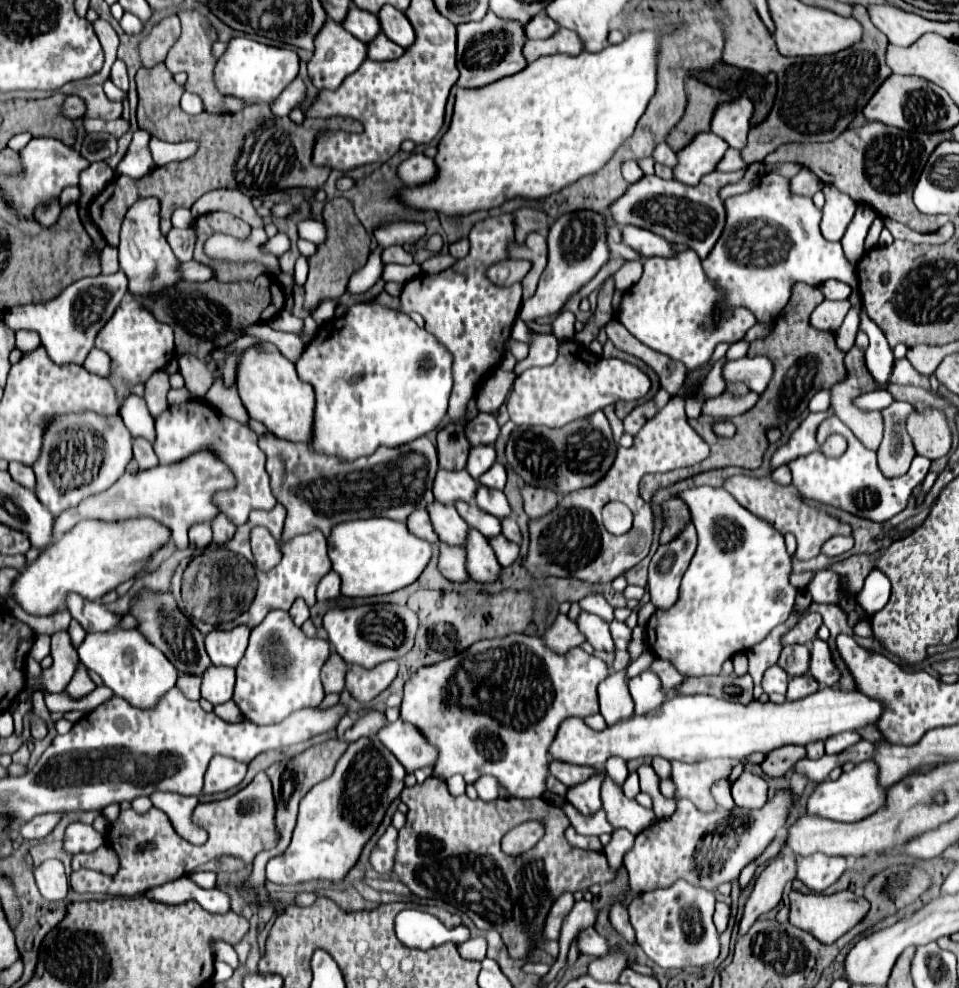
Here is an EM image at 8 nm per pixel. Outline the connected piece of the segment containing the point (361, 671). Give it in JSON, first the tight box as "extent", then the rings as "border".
{"extent":[347,660,399,702],"border":[[[395,660],[383,662],[371,670],[361,666],[351,666],[347,672],[347,690],[359,702],[371,702],[397,678],[399,664]]]}

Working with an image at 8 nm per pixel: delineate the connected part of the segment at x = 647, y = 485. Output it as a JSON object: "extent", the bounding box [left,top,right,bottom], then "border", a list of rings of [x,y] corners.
{"extent":[641,282,841,504],"border":[[[803,282],[793,286],[793,296],[791,296],[789,304],[783,308],[781,316],[777,316],[775,326],[769,332],[769,336],[751,342],[751,348],[749,348],[749,356],[765,356],[767,354],[775,364],[775,374],[773,374],[773,380],[771,380],[769,388],[765,390],[765,394],[761,394],[755,408],[751,408],[747,414],[731,420],[737,428],[733,438],[717,436],[713,432],[713,420],[707,416],[689,420],[691,428],[697,430],[699,436],[711,446],[711,456],[707,460],[703,460],[701,464],[695,464],[689,468],[673,470],[673,472],[661,474],[661,476],[645,476],[641,480],[641,498],[647,504],[653,502],[653,496],[659,488],[671,486],[679,480],[691,478],[695,474],[701,474],[701,472],[707,472],[713,468],[725,468],[725,466],[739,466],[739,468],[747,468],[747,470],[759,468],[763,462],[763,454],[769,446],[767,432],[771,428],[783,428],[785,420],[799,418],[805,412],[807,402],[819,390],[829,390],[837,382],[841,382],[841,364],[833,364],[833,362],[841,362],[841,360],[835,360],[835,344],[831,340],[831,332],[817,330],[809,324],[809,316],[815,310],[815,302],[819,302],[819,288],[803,284]]]}

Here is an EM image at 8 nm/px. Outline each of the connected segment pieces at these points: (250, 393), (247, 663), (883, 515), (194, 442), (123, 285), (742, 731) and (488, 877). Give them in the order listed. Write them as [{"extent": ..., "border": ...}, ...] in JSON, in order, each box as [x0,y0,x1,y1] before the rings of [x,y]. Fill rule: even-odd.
[{"extent":[237,342,315,444],"border":[[[269,342],[247,348],[237,368],[237,390],[253,420],[263,422],[271,434],[289,442],[311,444],[315,424],[315,392],[311,384],[299,380],[295,364],[285,360]]]},{"extent":[233,610,331,724],"border":[[[273,610],[251,630],[245,658],[237,666],[237,684],[233,700],[255,724],[279,724],[289,714],[319,706],[325,692],[319,672],[331,654],[331,646],[321,638],[307,638],[285,610]]]},{"extent":[789,416,931,522],"border":[[[835,416],[827,418],[819,424],[817,444],[821,446],[831,434],[841,434],[847,440],[849,446],[843,456],[829,458],[821,450],[817,450],[813,454],[807,454],[807,456],[801,456],[801,458],[795,458],[793,462],[789,462],[789,468],[793,474],[793,486],[799,490],[799,494],[807,500],[829,504],[833,508],[841,508],[845,512],[851,512],[855,516],[861,516],[861,518],[867,518],[873,522],[887,522],[895,514],[905,510],[905,506],[911,498],[911,492],[925,480],[925,476],[931,468],[931,460],[923,458],[923,456],[915,456],[907,474],[903,474],[899,478],[885,478],[877,466],[877,454],[873,450],[865,448],[855,438],[855,434],[843,422],[839,422]]]},{"extent":[153,400,277,524],"border":[[[191,400],[167,408],[155,420],[155,430],[157,430],[157,440],[153,448],[159,458],[159,464],[173,464],[187,458],[193,452],[211,448],[233,470],[237,478],[237,488],[231,492],[219,492],[215,496],[215,504],[235,524],[245,524],[251,510],[271,510],[277,504],[269,486],[269,474],[265,472],[265,454],[257,446],[257,434],[251,428],[219,414],[203,400]]]},{"extent":[5,272,127,366],"border":[[[123,272],[111,276],[97,276],[97,278],[81,278],[61,296],[43,304],[28,304],[14,307],[5,313],[5,324],[11,330],[33,330],[39,334],[41,344],[45,346],[49,358],[57,366],[65,364],[83,364],[87,354],[93,348],[97,332],[105,326],[105,322],[113,316],[115,308],[127,294],[127,278]]]},{"extent":[549,688,885,768],"border":[[[823,688],[797,702],[761,704],[755,700],[747,706],[707,694],[677,694],[659,710],[643,716],[633,714],[629,720],[607,726],[603,732],[591,730],[581,718],[567,718],[559,726],[549,754],[551,758],[567,764],[593,768],[601,768],[609,756],[621,756],[623,760],[663,756],[679,762],[701,762],[713,758],[743,760],[753,752],[771,752],[785,744],[807,746],[841,732],[857,732],[865,726],[875,726],[883,712],[885,704],[881,700],[869,698],[859,690],[841,688]]]},{"extent":[393,776,617,960],"border":[[[431,776],[423,784],[405,788],[401,792],[401,800],[409,806],[409,812],[407,812],[405,828],[399,830],[393,874],[401,882],[405,882],[415,896],[435,898],[445,904],[451,904],[453,908],[465,912],[477,928],[497,930],[513,960],[531,958],[533,950],[539,944],[539,938],[543,938],[545,920],[557,896],[561,896],[563,892],[577,892],[577,890],[585,892],[593,884],[607,884],[617,876],[617,870],[609,866],[605,854],[575,848],[565,840],[565,826],[569,826],[569,820],[559,806],[549,804],[549,800],[545,798],[533,798],[533,800],[499,798],[493,802],[483,802],[481,798],[471,800],[465,794],[455,798],[449,794],[447,784],[443,780]],[[529,820],[541,822],[545,828],[545,836],[533,846],[533,850],[521,856],[513,858],[503,854],[501,838],[511,828]]]}]

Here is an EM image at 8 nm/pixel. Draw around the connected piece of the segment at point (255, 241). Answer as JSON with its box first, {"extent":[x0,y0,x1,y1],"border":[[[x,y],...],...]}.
{"extent":[205,230,279,276],"border":[[[253,230],[251,232],[251,238],[241,242],[241,240],[235,240],[231,236],[224,235],[222,233],[213,234],[211,238],[205,243],[205,252],[211,256],[211,258],[221,258],[221,260],[227,260],[227,262],[261,262],[267,266],[267,272],[271,276],[279,274],[279,262],[277,262],[277,256],[269,254],[269,252],[263,252],[263,246],[267,242],[267,234],[265,230]]]}

